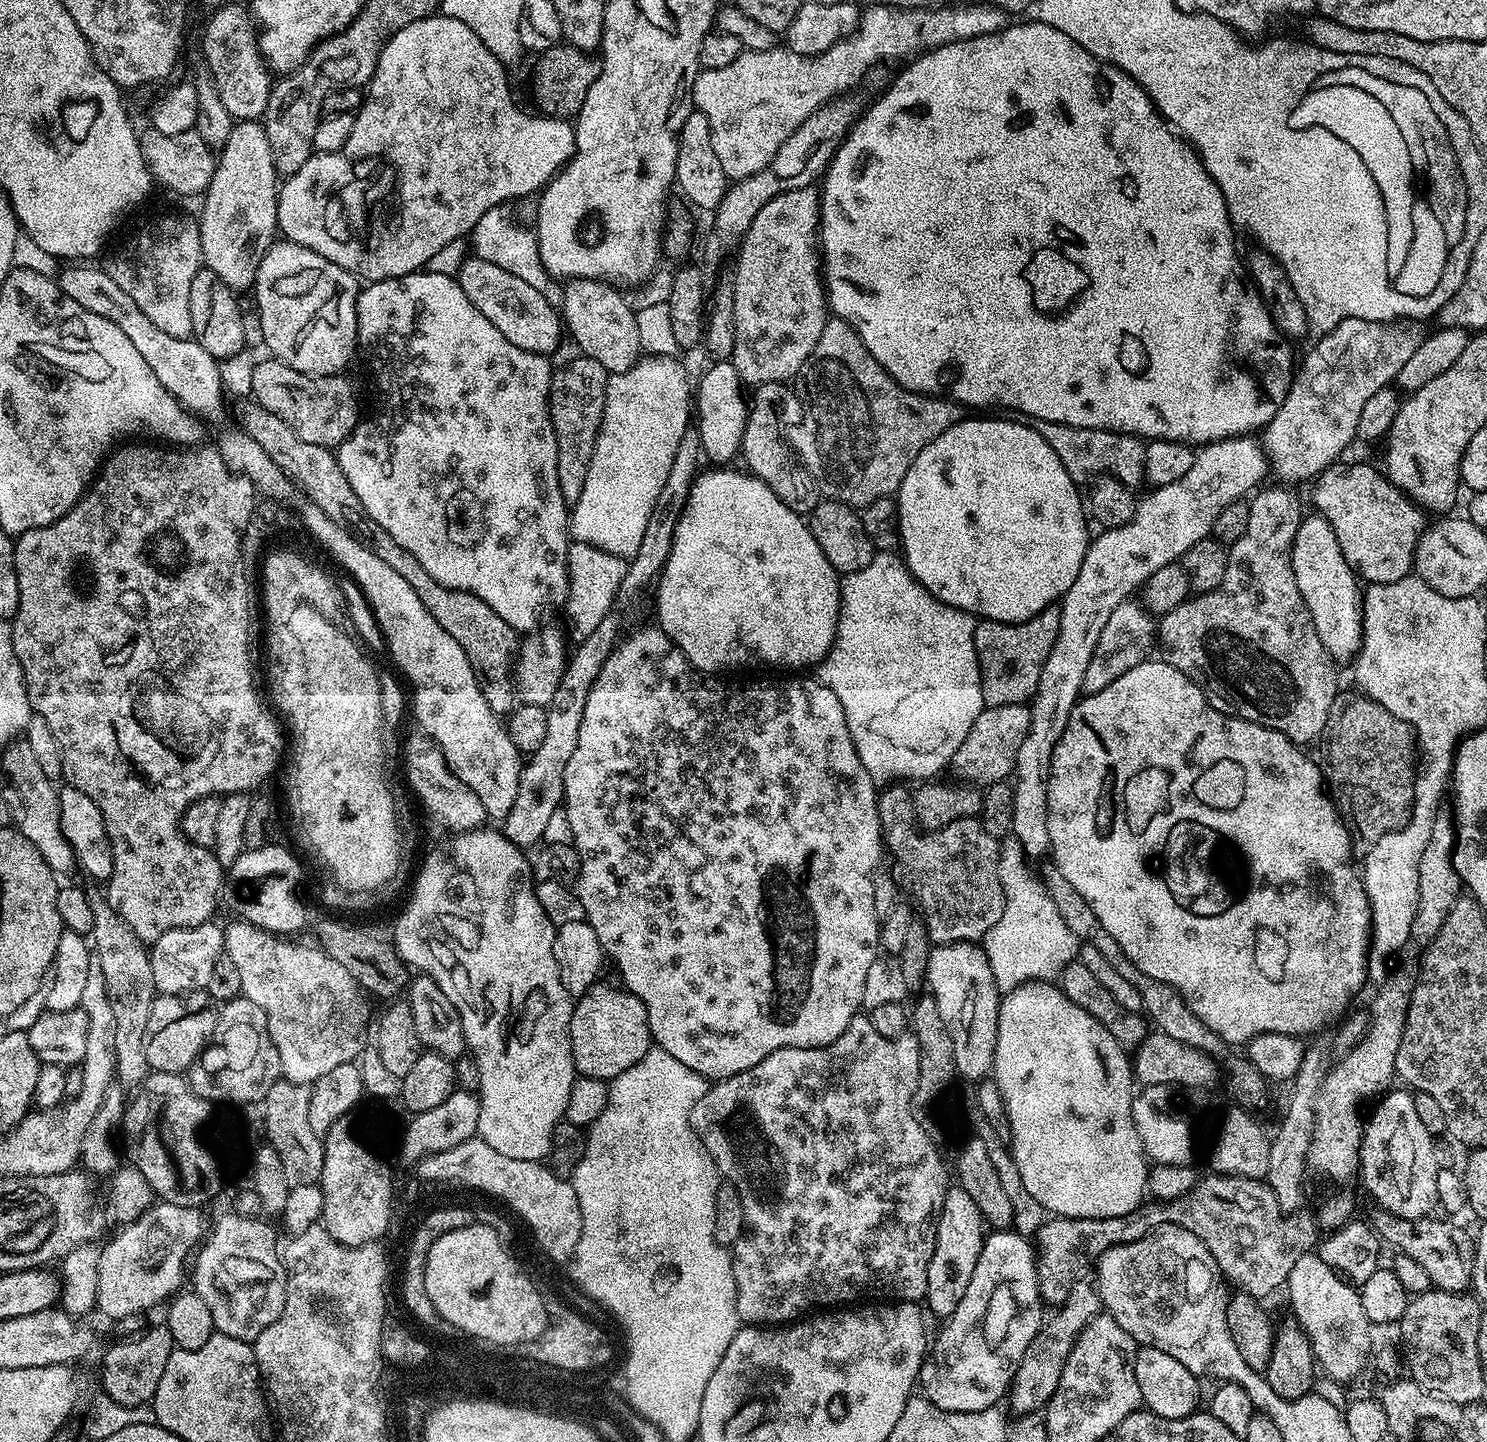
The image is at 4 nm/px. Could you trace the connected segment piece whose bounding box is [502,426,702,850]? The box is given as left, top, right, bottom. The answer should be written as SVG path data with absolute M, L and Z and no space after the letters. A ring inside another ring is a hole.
M689 426L686 433L682 436L682 441L676 444L674 460L671 462L670 467L668 467L667 480L663 483L662 490L659 491L658 499L654 504L654 510L651 511L650 518L647 519L646 531L642 534L641 545L638 546L638 550L627 563L625 576L622 578L620 588L615 596L614 606L604 616L604 619L600 622L600 626L597 626L586 639L581 639L577 643L578 648L568 659L568 665L565 668L562 682L558 686L558 690L554 690L552 701L546 705L548 717L546 718L546 735L542 741L542 746L538 746L538 750L531 752L527 757L526 763L521 767L520 781L518 782L518 798L514 798L514 806L510 806L510 814L503 817L502 820L504 835L514 841L519 848L528 850L531 849L531 844L537 843L536 845L539 845L545 839L545 837L543 838L544 831L551 826L556 812L558 816L558 813L561 811L564 803L566 762L570 762L570 754L574 754L574 750L578 746L578 730L582 730L582 714L586 710L586 698L590 698L590 690L594 686L594 682L597 680L597 676L601 672L606 658L609 657L609 654L616 647L621 637L622 631L620 632L620 628L626 618L626 612L649 582L651 581L650 586L657 579L657 576L663 571L665 563L668 561L669 554L672 552L672 542L676 533L677 522L680 520L680 515L684 510L686 501L688 501L692 483L700 470L700 466L698 466L699 460L702 460L700 431L694 426Z

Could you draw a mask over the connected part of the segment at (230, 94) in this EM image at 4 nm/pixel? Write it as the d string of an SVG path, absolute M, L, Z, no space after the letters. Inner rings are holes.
M228 2L223 8L215 9L211 15L204 28L203 67L211 74L222 106L226 106L233 121L259 121L272 93L274 76L260 55L258 36L249 9L245 5L243 8L240 4Z

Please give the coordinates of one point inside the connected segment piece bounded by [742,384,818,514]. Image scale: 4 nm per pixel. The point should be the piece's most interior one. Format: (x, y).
(769, 459)

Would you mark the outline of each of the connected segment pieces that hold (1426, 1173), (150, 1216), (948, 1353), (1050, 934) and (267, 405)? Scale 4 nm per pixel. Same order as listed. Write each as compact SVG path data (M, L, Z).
M1403 1090L1404 1092L1389 1091L1387 1095L1379 1101L1380 1105L1376 1108L1376 1113L1372 1117L1367 1117L1366 1125L1364 1128L1364 1140L1360 1143L1360 1175L1359 1179L1364 1180L1364 1184L1368 1187L1368 1192L1377 1200L1379 1207L1385 1212L1393 1212L1395 1216L1401 1216L1407 1220L1423 1220L1429 1215L1428 1212L1432 1207L1436 1208L1438 1204L1438 1176L1441 1174L1441 1165L1436 1165L1436 1148L1432 1145L1434 1136L1426 1130L1426 1126L1422 1124L1422 1120L1415 1112L1415 1098L1411 1091Z
M156 1202L137 1220L125 1223L121 1227L124 1229L108 1245L103 1245L100 1253L96 1295L98 1312L112 1320L123 1322L139 1317L139 1312L144 1312L155 1304L163 1305L181 1291L184 1263L187 1260L189 1263L194 1249L206 1236L202 1213L200 1208Z
M992 1230L985 1235L984 1245L978 1255L977 1266L974 1267L974 1274L970 1279L966 1294L963 1295L961 1302L958 1303L957 1309L954 1310L951 1317L943 1321L944 1329L937 1336L934 1336L930 1344L930 1351L925 1355L924 1364L920 1368L918 1388L919 1391L924 1391L921 1392L923 1399L929 1400L934 1407L941 1408L947 1412L981 1412L987 1408L997 1407L1007 1397L1008 1390L1012 1386L1012 1379L1016 1373L1016 1363L1022 1358L1022 1354L1026 1354L1026 1346L1030 1346L1030 1342L1034 1342L1040 1325L1046 1319L1045 1305L1040 1299L1040 1287L1036 1281L1036 1261L1036 1254L1029 1237L1019 1236L1015 1230Z
M1008 838L1000 844L1000 881L1004 887L1004 909L984 936L982 947L990 962L994 982L1001 993L1025 984L1027 980L1047 980L1059 977L1061 970L1078 956L1075 934L1062 922L1054 902L1039 879L1032 877L1029 861L1020 843Z
M275 358L261 359L258 366L254 366L250 396L256 399L255 403L264 408L270 414L282 418L298 438L306 442L314 442L314 446L322 446L333 450L339 449L340 443L345 440L362 419L360 412L360 400L352 389L352 384L347 380L347 375L335 376L307 376L290 366L286 366L281 360Z

